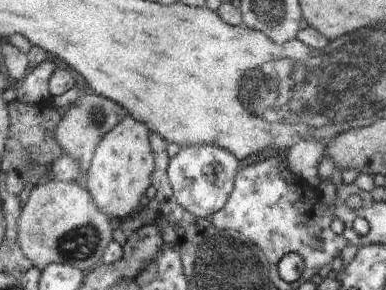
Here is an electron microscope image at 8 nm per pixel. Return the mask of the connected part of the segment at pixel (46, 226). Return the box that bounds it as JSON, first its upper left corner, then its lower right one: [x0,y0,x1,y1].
[17,180,116,273]

